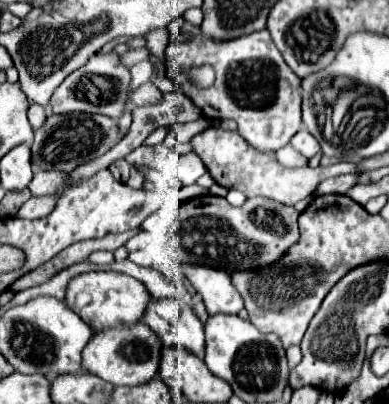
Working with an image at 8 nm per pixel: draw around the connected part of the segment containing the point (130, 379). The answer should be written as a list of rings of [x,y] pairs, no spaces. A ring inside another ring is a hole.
[[[135,324],[131,328],[111,328],[99,332],[91,338],[83,352],[83,368],[89,374],[95,374],[107,380],[113,386],[141,386],[151,382],[159,372],[159,354],[157,336],[145,328],[145,324]]]

